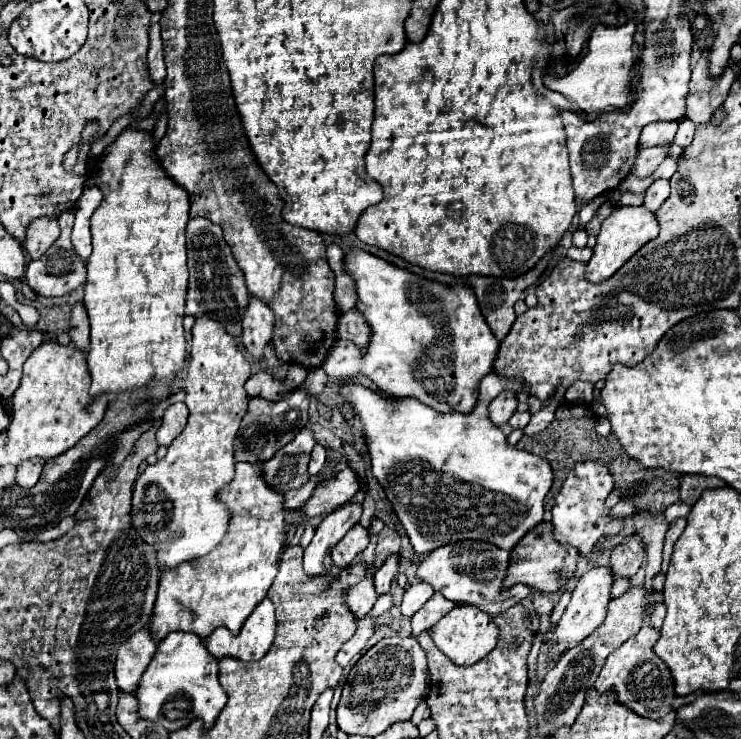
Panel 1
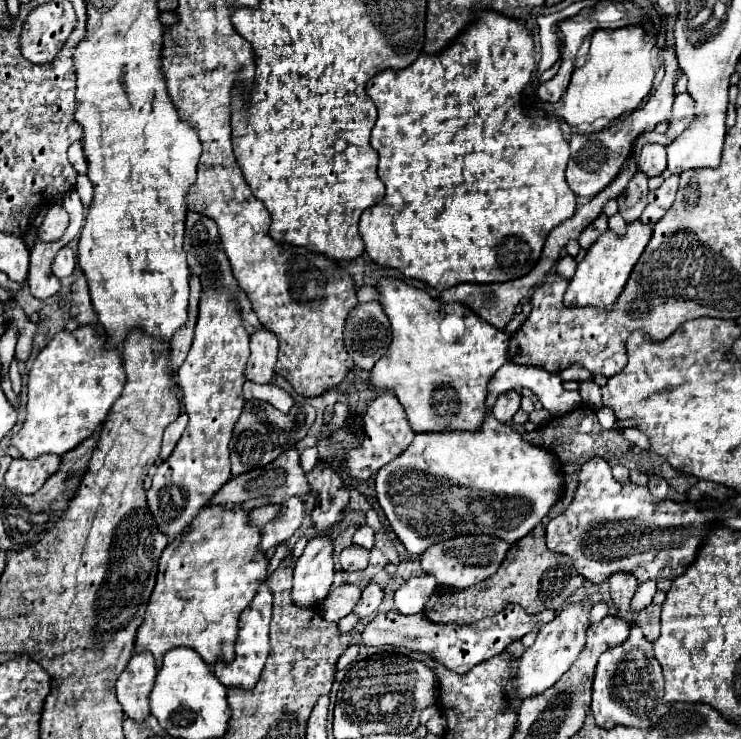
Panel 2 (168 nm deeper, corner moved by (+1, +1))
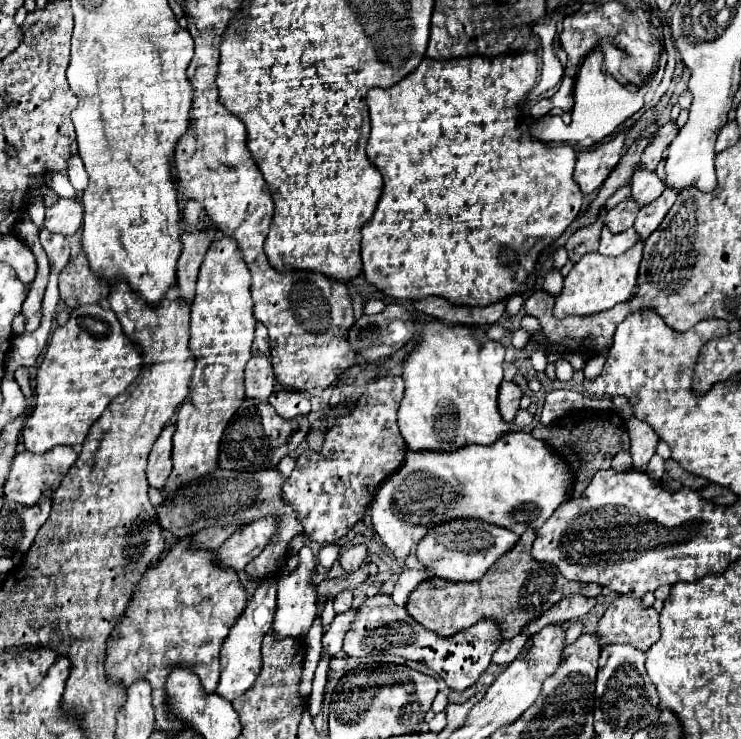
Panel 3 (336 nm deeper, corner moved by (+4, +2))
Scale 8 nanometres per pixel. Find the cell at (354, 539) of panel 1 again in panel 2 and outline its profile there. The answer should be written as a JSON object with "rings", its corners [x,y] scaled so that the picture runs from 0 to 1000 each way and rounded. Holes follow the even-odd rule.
{"rings":[[[472,737],[459,748],[459,765],[464,773],[480,773],[480,770],[491,770],[497,765],[497,743],[483,740],[483,737]]]}

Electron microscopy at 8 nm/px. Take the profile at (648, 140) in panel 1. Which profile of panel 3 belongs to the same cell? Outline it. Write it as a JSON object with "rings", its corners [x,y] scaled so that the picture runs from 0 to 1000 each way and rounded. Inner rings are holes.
{"rings":[[[860,230],[852,241],[852,268],[860,273],[862,281],[884,273],[884,268],[889,268],[895,257],[895,246],[879,230]]]}

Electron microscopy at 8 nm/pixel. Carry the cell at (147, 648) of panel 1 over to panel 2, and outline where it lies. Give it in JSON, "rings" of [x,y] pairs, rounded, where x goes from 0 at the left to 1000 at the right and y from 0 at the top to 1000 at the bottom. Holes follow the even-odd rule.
{"rings":[[[200,881],[181,884],[170,908],[157,922],[157,940],[167,965],[184,976],[192,976],[202,968],[200,940],[205,935],[211,916],[211,897]]]}

